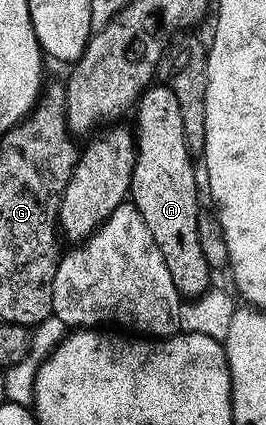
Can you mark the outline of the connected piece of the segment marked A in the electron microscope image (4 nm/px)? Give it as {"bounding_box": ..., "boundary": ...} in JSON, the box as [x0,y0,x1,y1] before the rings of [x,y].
{"bounding_box":[129,86,213,298],"boundary":[[[170,86],[155,87],[148,87],[137,101],[139,128],[129,200],[141,218],[145,218],[145,226],[149,226],[149,234],[153,234],[157,250],[161,250],[161,258],[165,258],[169,274],[173,274],[173,286],[177,286],[180,297],[194,298],[213,284],[213,269],[206,261],[197,238],[201,184],[195,181],[195,168],[191,165],[193,152],[185,142],[185,126],[181,126],[177,94],[173,94]]]}

